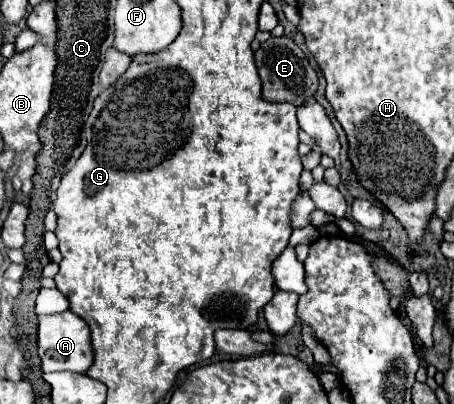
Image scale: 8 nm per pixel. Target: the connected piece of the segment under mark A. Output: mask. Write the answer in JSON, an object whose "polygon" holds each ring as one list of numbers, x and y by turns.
{"polygon":[[62,312,50,316,38,316,38,354,42,360,44,372,58,372,70,370,78,374,86,374,88,368,94,364,94,352,90,344,90,328,88,324,78,318,76,314]]}

